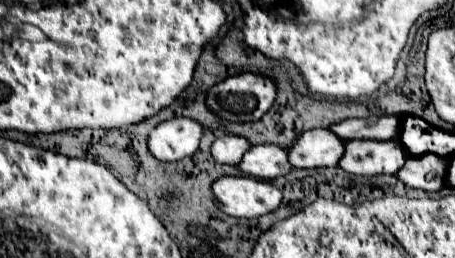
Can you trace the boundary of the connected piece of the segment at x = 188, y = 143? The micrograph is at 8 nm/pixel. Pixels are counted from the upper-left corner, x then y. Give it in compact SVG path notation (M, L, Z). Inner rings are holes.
M173 118L149 134L149 152L159 160L181 160L199 150L203 124L191 118Z

